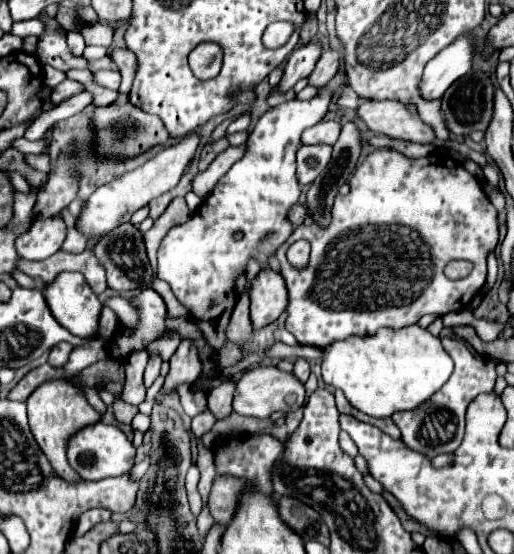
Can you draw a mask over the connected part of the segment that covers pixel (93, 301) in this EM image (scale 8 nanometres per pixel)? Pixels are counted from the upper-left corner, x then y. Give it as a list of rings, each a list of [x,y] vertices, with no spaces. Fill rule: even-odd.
[[[60,272],[52,282],[46,284],[42,290],[46,304],[52,312],[52,316],[74,336],[94,336],[98,328],[98,316],[102,310],[102,302],[94,292],[90,292],[90,286],[86,284],[86,278],[80,272]]]

